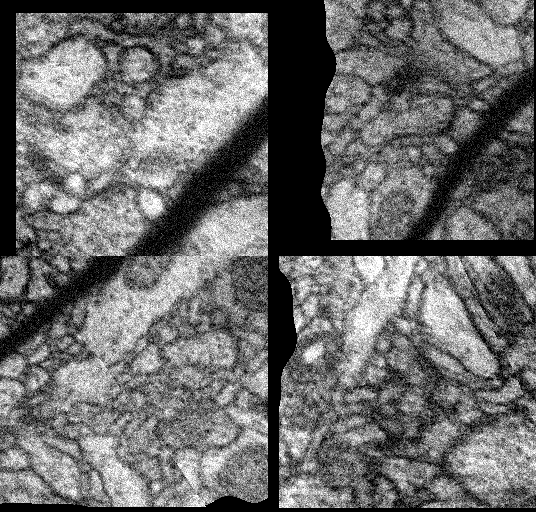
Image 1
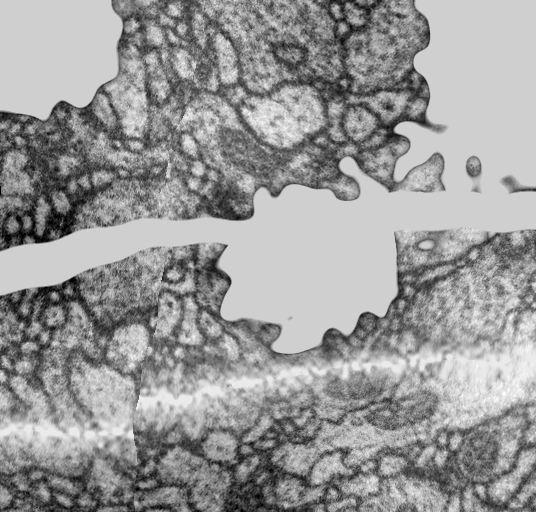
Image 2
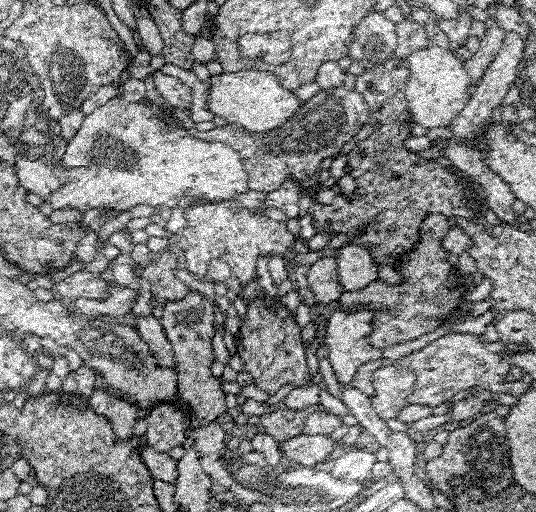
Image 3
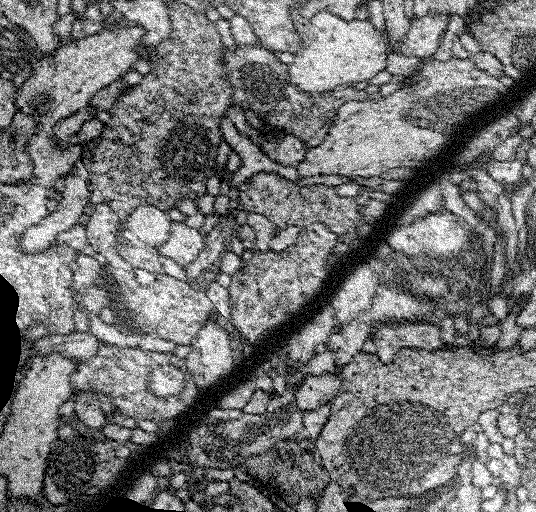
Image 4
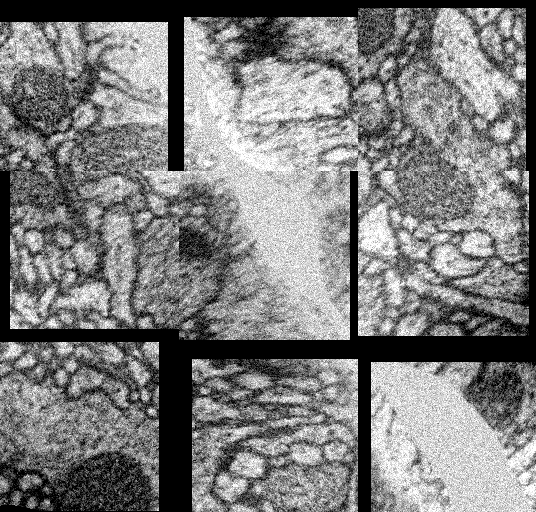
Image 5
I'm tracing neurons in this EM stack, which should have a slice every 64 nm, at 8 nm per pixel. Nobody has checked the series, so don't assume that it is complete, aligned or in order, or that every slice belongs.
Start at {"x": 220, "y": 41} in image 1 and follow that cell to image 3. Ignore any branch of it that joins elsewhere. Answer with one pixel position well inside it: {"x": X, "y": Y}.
{"x": 140, "y": 68}

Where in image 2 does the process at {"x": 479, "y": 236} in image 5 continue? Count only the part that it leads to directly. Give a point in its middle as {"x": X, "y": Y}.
{"x": 127, "y": 347}

